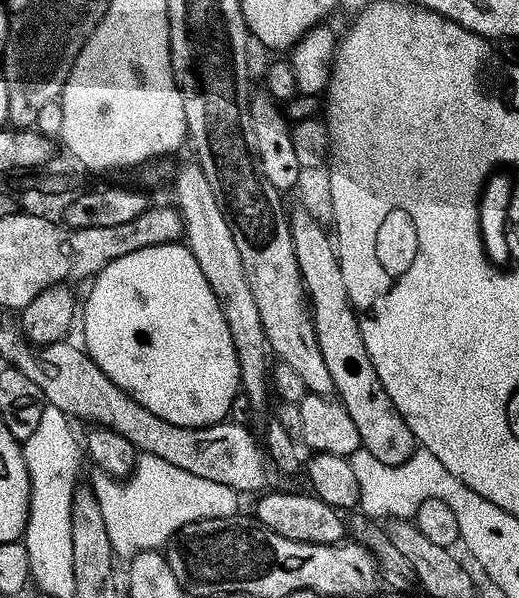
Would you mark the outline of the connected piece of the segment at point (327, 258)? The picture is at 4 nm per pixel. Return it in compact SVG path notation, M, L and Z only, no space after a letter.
M304 209L292 210L289 222L297 265L315 321L317 341L321 345L321 357L325 357L325 365L329 365L338 402L342 403L349 417L353 417L362 450L373 453L373 457L385 465L401 465L417 450L415 434L409 425L405 425L393 401L389 401L389 393L385 393L381 377L377 377L377 369L373 369L373 361L369 361L359 319L355 315L355 308L347 300L345 277L341 277L339 256L332 236L328 230L326 233L324 224L315 219L313 213Z

